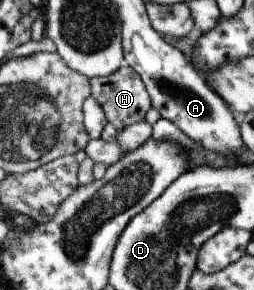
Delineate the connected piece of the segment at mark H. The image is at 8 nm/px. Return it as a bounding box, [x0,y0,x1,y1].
[91,64,153,133]

